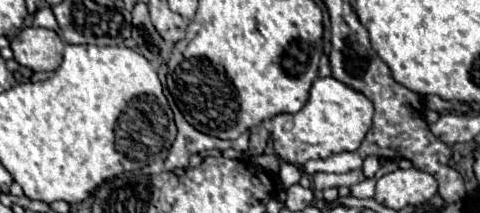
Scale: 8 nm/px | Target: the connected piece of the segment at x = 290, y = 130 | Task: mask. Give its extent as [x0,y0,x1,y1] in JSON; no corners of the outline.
[271,77,373,165]

